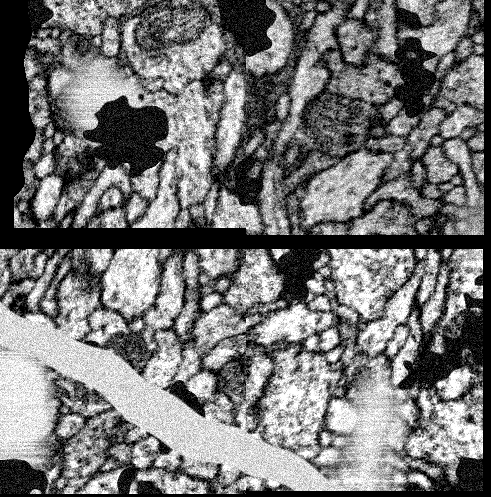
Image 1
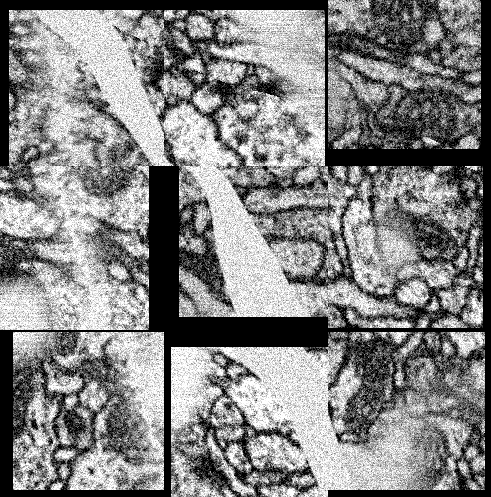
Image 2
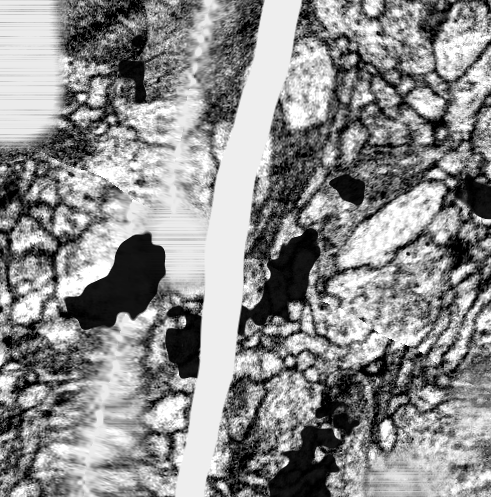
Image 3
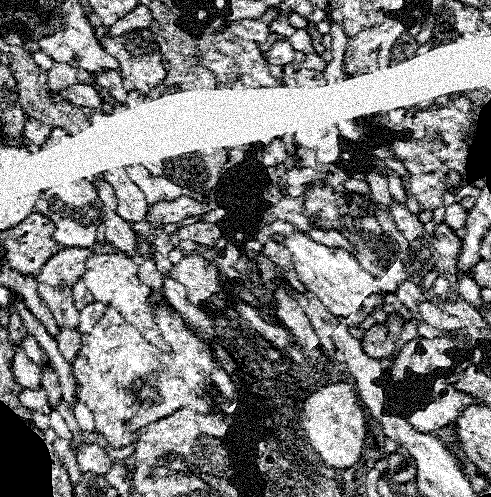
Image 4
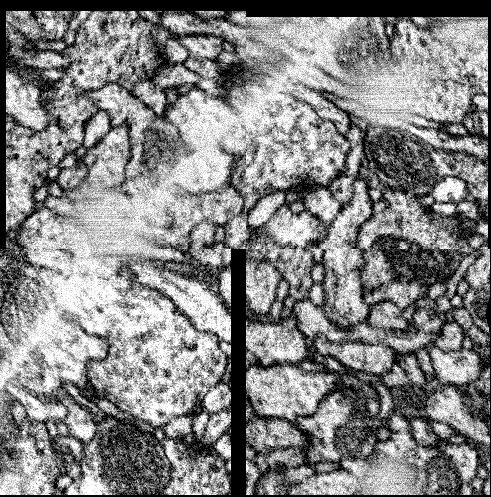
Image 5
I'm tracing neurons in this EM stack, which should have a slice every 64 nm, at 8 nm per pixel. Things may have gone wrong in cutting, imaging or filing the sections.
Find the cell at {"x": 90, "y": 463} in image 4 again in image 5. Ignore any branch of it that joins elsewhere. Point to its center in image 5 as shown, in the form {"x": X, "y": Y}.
{"x": 80, "y": 425}

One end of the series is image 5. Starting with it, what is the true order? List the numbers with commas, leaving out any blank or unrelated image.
5, 2, 3, 1, 4

